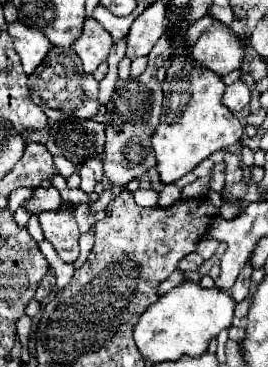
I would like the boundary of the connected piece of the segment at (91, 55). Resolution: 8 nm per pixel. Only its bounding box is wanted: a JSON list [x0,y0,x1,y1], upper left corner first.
[73,17,113,73]

